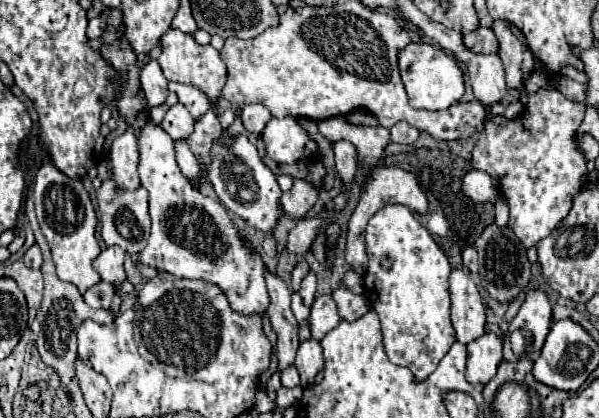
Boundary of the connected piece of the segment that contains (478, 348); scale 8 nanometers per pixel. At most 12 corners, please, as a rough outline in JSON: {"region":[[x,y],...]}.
{"region":[[483,334],[467,344],[467,382],[487,384],[503,360],[503,342]]}

